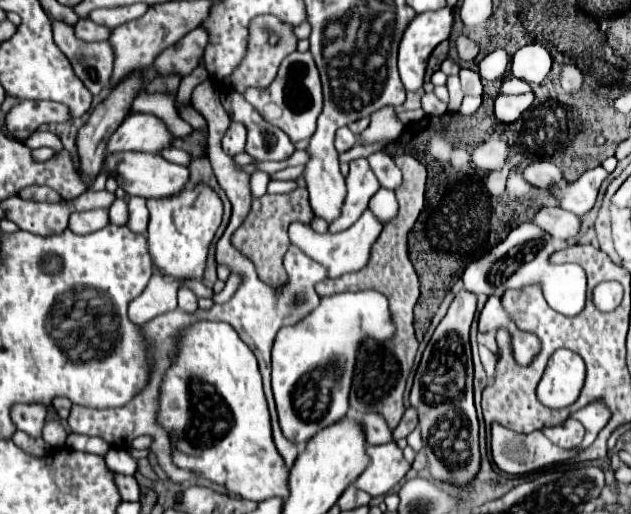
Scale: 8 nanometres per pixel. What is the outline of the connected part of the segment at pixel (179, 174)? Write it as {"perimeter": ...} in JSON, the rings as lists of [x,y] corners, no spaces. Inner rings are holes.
{"perimeter":[[[110,153],[106,155],[104,165],[114,175],[114,161],[116,161],[116,181],[128,195],[138,195],[144,199],[152,197],[170,197],[180,193],[188,183],[188,169],[182,165],[174,165],[166,161],[162,155],[152,153]]]}

